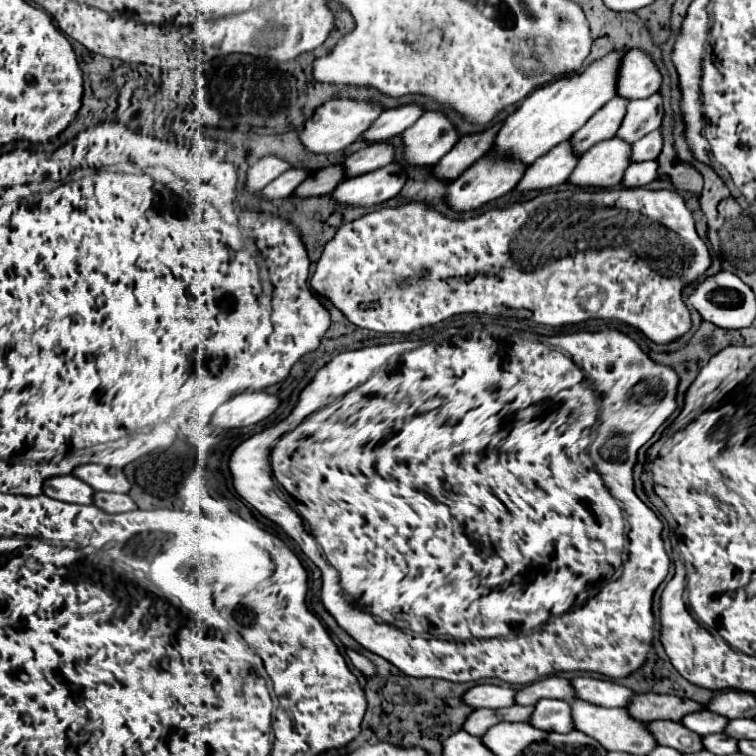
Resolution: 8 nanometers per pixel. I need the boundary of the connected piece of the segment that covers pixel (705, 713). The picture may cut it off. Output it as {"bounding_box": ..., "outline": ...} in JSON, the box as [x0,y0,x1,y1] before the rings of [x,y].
{"bounding_box":[682,710,730,736],"outline":[[[702,710],[702,712],[694,712],[682,718],[682,724],[700,734],[700,736],[708,736],[708,734],[722,734],[726,730],[730,720],[726,720],[726,716],[718,716],[710,710]]]}

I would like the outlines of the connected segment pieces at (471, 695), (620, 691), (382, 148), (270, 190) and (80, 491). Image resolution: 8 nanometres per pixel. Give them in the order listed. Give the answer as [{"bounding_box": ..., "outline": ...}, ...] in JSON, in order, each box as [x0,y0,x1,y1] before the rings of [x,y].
[{"bounding_box":[466,684,516,708],"outline":[[[478,684],[466,692],[466,704],[474,708],[506,708],[514,704],[516,690],[500,684]]]},{"bounding_box":[574,678,634,708],"outline":[[[574,678],[574,690],[576,698],[580,700],[590,700],[592,704],[602,704],[606,708],[622,706],[626,708],[634,696],[634,690],[614,682],[614,680],[600,680],[600,678]]]},{"bounding_box":[342,142,396,178],"outline":[[[380,142],[380,144],[370,144],[350,154],[342,164],[346,168],[346,176],[354,178],[354,176],[360,176],[360,174],[366,174],[370,170],[390,164],[394,156],[396,156],[396,146],[390,142]]]},{"bounding_box":[262,168,312,198],"outline":[[[290,168],[284,174],[280,174],[276,180],[272,180],[264,190],[262,196],[264,198],[282,198],[282,196],[290,196],[312,172],[308,168]]]},{"bounding_box":[44,476,94,504],"outline":[[[56,476],[46,480],[44,494],[50,498],[58,498],[62,502],[74,504],[94,504],[94,488],[82,482],[76,476]]]}]

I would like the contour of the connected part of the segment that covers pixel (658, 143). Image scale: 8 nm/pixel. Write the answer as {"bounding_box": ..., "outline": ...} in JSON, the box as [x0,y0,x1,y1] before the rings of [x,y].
{"bounding_box":[632,128,664,162],"outline":[[[662,128],[646,134],[642,140],[632,144],[632,162],[658,158],[660,152],[662,152],[662,144],[664,144],[664,140],[662,140]]]}

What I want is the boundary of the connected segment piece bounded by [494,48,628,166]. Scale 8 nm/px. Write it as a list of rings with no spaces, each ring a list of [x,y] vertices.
[[[628,48],[612,50],[606,56],[590,62],[590,66],[584,72],[562,76],[536,88],[528,98],[524,98],[516,112],[512,112],[504,120],[494,142],[494,150],[512,154],[530,166],[536,158],[544,156],[556,144],[570,138],[576,130],[580,130],[586,124],[586,120],[596,110],[600,110],[608,100],[612,100],[618,94],[618,74],[626,52]]]

